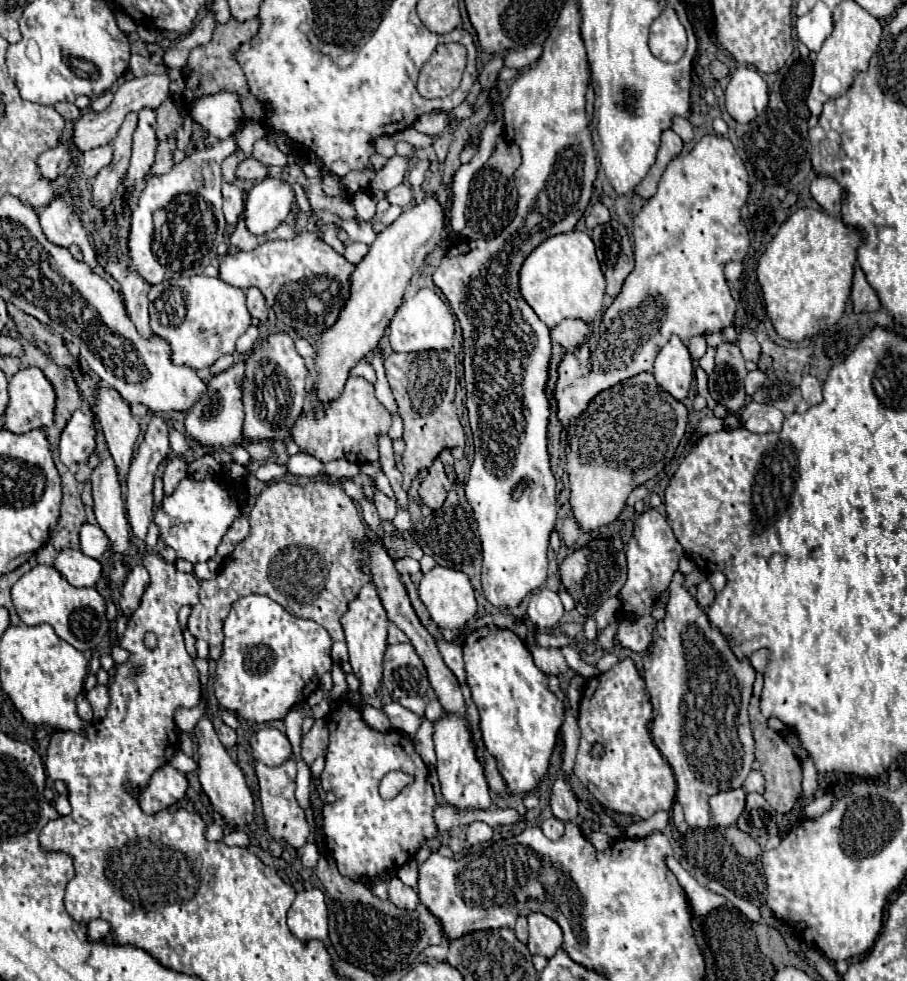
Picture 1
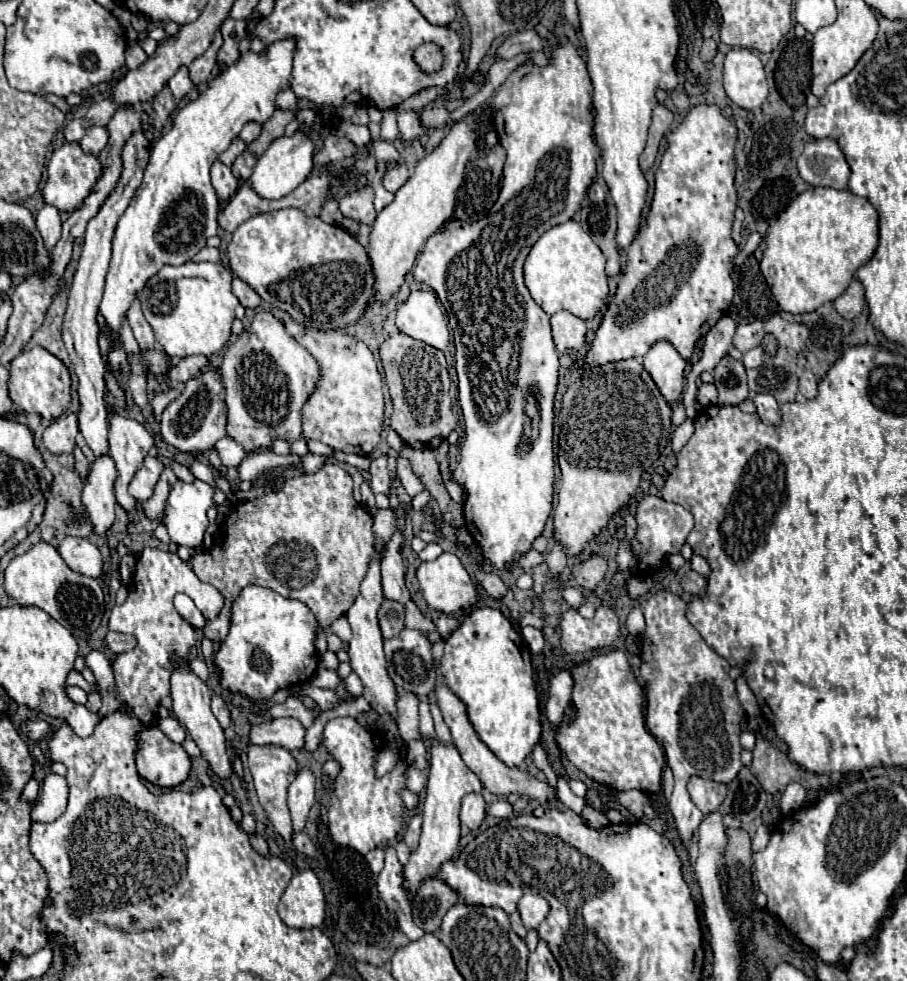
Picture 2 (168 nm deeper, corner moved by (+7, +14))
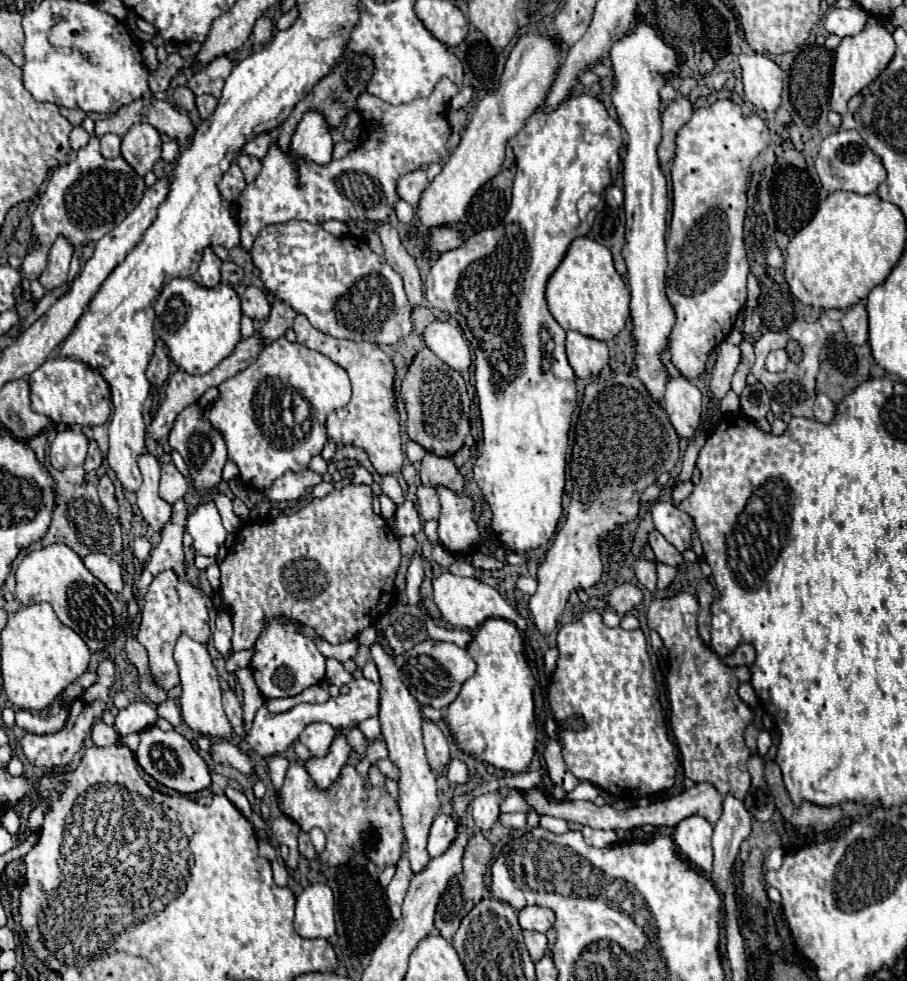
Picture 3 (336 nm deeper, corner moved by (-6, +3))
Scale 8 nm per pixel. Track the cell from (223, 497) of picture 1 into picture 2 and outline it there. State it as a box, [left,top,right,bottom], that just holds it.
[162,479,214,547]

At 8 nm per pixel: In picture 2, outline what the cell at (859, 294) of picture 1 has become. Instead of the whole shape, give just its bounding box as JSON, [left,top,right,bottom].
[834,279,866,319]

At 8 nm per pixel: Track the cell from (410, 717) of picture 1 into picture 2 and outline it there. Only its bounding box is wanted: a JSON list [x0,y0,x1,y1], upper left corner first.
[346,671,362,697]

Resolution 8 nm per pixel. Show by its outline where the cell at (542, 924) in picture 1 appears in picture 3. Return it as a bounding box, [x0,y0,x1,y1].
[519,906,555,934]

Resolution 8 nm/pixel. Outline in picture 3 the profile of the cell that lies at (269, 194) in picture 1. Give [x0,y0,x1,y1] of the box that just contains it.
[291,112,333,164]

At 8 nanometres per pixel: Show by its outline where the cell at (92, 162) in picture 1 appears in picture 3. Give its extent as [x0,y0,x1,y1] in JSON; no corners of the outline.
[101,134,121,158]

